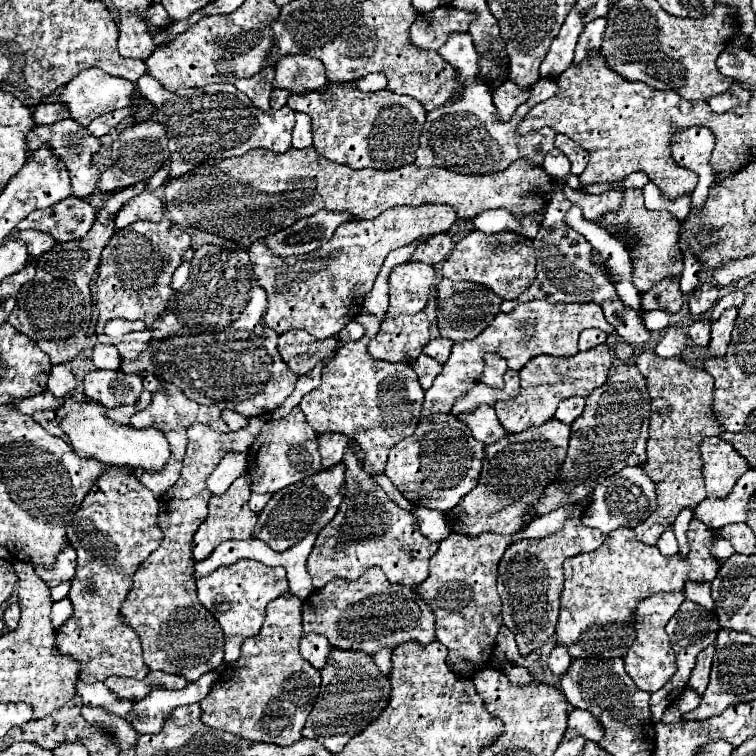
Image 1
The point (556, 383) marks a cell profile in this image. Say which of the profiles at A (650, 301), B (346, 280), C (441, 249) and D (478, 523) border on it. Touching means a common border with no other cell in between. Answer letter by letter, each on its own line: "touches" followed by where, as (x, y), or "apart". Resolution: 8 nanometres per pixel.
A: apart
B: apart
C: apart
D: touches (530, 426)

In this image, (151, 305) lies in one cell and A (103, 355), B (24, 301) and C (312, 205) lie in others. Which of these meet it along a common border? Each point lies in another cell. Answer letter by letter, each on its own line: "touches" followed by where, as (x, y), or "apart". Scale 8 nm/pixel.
A: touches (117, 351)
B: touches (97, 267)
C: touches (180, 228)

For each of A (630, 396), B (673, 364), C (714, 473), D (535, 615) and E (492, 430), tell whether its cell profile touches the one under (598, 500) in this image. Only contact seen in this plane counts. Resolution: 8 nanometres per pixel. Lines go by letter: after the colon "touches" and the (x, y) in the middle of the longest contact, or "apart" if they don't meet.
A: touches (612, 474)
B: touches (654, 491)
C: apart
D: touches (591, 527)
E: apart

